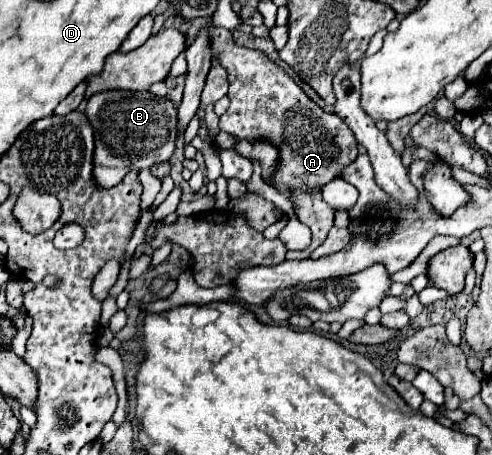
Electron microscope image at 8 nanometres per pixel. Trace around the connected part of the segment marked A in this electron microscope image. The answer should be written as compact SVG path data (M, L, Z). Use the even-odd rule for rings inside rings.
M211 28L209 32L211 42L213 42L213 56L221 60L221 64L227 68L229 72L229 100L231 106L229 110L221 116L219 120L219 128L249 140L249 142L271 142L277 146L279 150L279 162L273 170L271 182L273 186L287 198L293 202L293 192L297 190L313 190L313 188L323 188L325 182L331 182L335 178L341 176L341 170L345 166L349 166L353 162L353 158L357 158L357 140L353 138L353 132L349 130L349 126L345 126L345 122L341 122L341 118L337 118L335 112L325 112L321 110L297 84L291 76L287 76L287 72L275 64L265 52L261 50L251 50L251 48L241 48L235 46L231 32L225 28Z

